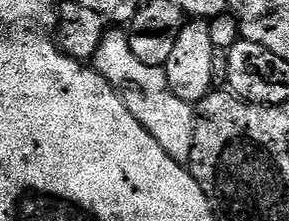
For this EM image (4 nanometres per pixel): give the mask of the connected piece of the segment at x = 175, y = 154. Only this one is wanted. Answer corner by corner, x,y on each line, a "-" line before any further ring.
119,27
108,28
101,39
101,47
97,47
95,52
93,67
111,84
113,91
121,95
125,107
133,111
133,119
137,119
137,123
141,123
141,127
145,127
145,131
149,131
149,135
161,143
165,155
169,155
179,165
186,166
191,159
196,110
192,102
177,99
177,95
173,95
166,68
141,63
130,50
128,34

